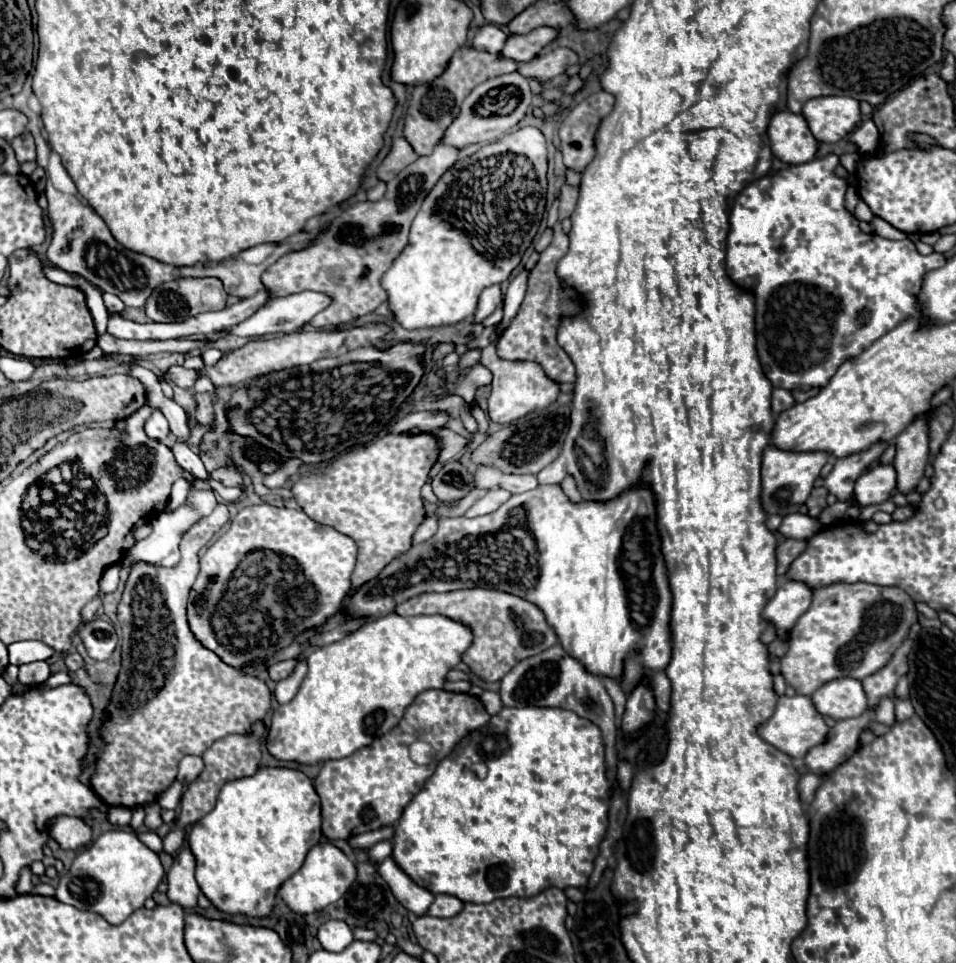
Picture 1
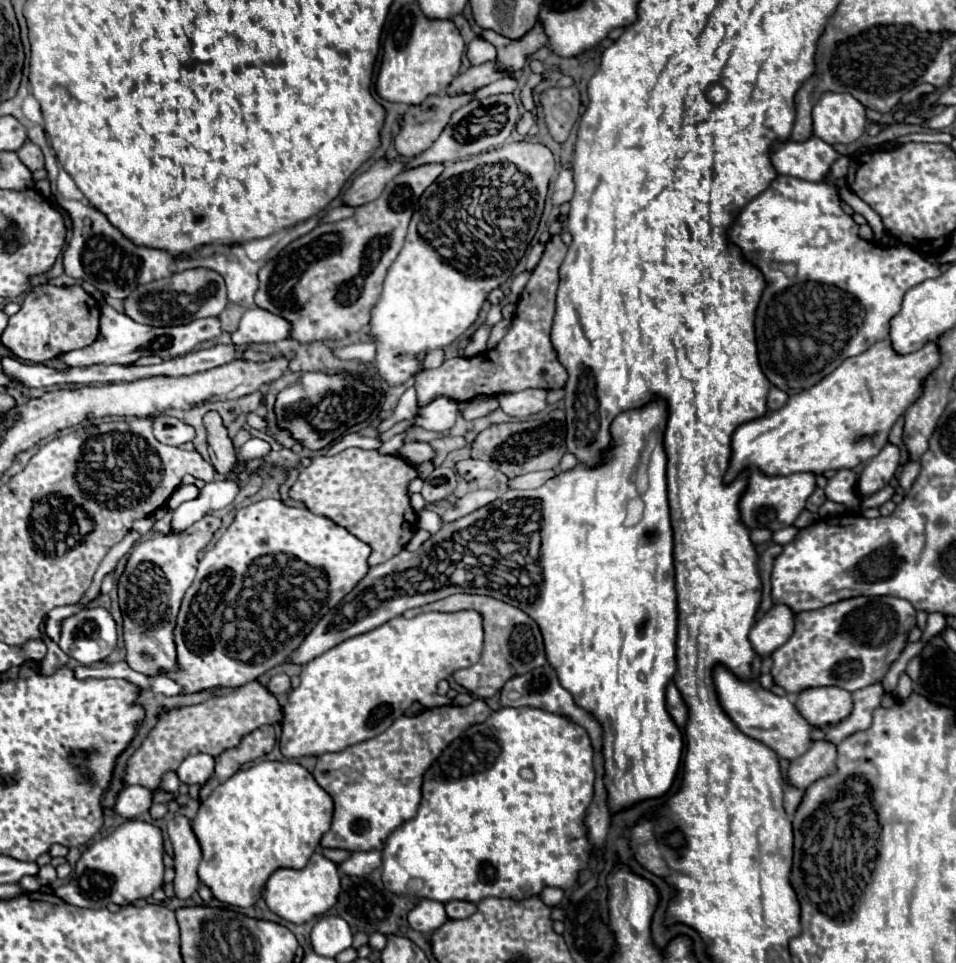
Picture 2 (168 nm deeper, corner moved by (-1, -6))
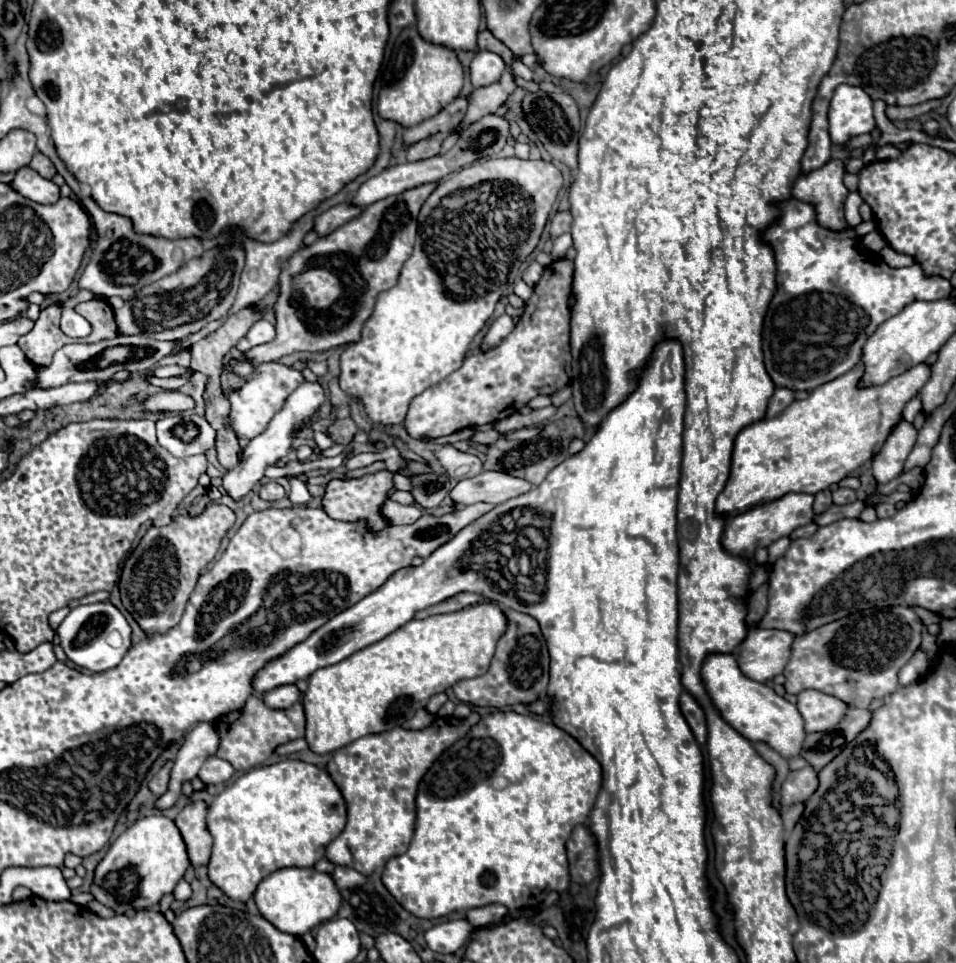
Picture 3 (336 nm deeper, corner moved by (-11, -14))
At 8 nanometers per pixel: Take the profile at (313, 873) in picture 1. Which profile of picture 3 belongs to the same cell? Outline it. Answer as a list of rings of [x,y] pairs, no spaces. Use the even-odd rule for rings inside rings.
[[[290,867],[290,869],[278,869],[266,879],[262,879],[254,893],[254,901],[260,913],[270,923],[274,923],[280,931],[300,937],[308,933],[312,927],[324,921],[330,921],[342,905],[342,895],[332,875],[320,873],[314,867],[308,867],[308,869]]]

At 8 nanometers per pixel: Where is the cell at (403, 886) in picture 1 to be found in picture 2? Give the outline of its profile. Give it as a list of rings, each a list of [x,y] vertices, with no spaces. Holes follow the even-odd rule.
[[[420,899],[420,903],[408,915],[410,927],[424,935],[432,935],[446,921],[448,921],[448,915],[446,915],[444,903],[430,901],[430,899]]]

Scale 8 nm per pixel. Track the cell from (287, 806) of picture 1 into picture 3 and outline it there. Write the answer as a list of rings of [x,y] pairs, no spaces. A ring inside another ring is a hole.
[[[284,759],[280,763],[274,763],[274,765],[266,765],[266,767],[254,767],[250,769],[248,773],[244,773],[240,779],[236,779],[234,783],[230,783],[216,799],[214,803],[208,807],[208,831],[210,835],[214,837],[214,847],[212,847],[212,857],[210,857],[210,863],[208,863],[208,875],[210,875],[210,881],[220,887],[230,899],[234,901],[248,901],[258,883],[262,879],[266,879],[270,873],[282,869],[282,867],[314,867],[326,853],[326,845],[336,839],[342,829],[346,825],[346,803],[336,787],[336,783],[332,781],[332,777],[324,771],[324,769],[318,769],[316,765],[310,765],[310,763],[302,763],[302,761],[292,761],[292,759]]]

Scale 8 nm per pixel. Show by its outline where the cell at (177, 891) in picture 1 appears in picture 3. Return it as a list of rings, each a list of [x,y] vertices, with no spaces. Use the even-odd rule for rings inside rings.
[[[204,801],[188,803],[174,821],[186,843],[192,867],[206,865],[212,853],[212,835],[206,829],[206,809],[208,805]]]

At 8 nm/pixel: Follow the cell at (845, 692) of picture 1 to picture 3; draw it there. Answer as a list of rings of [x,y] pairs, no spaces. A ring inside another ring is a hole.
[[[814,689],[802,691],[798,695],[796,707],[804,719],[806,733],[828,731],[848,711],[848,705],[842,703],[842,699],[834,695],[826,695],[822,691],[814,691]]]

